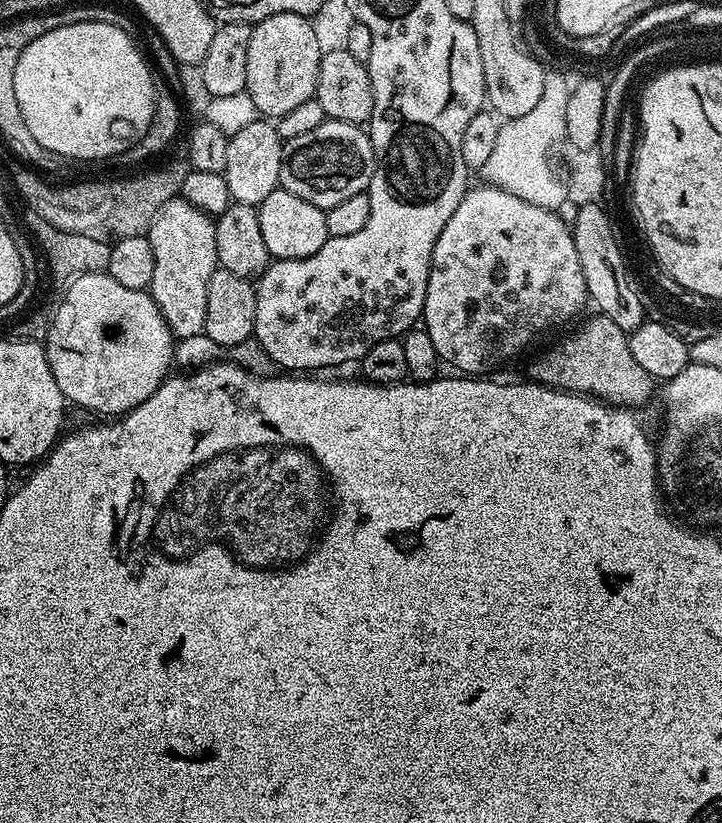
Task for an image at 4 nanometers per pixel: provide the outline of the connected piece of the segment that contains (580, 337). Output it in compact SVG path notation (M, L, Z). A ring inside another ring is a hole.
M593 314L577 332L560 340L536 364L535 379L550 388L562 388L595 396L613 406L639 409L652 396L654 381L630 354L629 333L623 332L610 318Z

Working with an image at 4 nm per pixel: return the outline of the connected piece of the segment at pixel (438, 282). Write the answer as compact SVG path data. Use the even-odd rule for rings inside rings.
M476 186L469 187L468 191L464 193L462 202L458 202L458 210L454 210L454 214L450 214L450 222L446 222L446 226L442 226L442 234L438 234L438 242L434 242L434 254L430 262L430 274L426 282L426 302L424 303L424 311L422 313L422 328L430 334L430 342L434 342L434 350L441 358L441 361L446 365L449 364L449 369L455 370L460 374L488 374L491 368L496 368L499 364L504 364L507 360L512 360L515 356L520 356L532 343L535 342L539 336L544 336L547 332L552 332L555 328L560 328L563 324L568 324L584 307L589 307L590 301L588 298L588 287L586 286L586 278L582 278L582 262L578 262L578 250L574 250L574 238L572 237L571 227L567 223L564 224L559 220L557 213L551 208L543 208L542 206L534 206L530 202L526 202L522 198L518 198L512 192L507 192L501 188L494 188L491 186Z

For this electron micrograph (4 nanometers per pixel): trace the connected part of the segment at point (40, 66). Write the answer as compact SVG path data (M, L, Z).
M83 20L66 26L58 26L46 34L42 34L42 38L34 38L34 42L30 42L30 46L19 49L18 66L14 66L14 95L18 98L18 110L22 110L22 118L26 118L26 127L30 129L30 134L41 146L46 146L46 150L63 156L68 162L72 162L72 160L104 160L107 156L119 157L144 137L146 130L152 125L152 119L156 113L158 84L157 81L152 81L152 72L148 69L143 54L136 49L132 38L129 33L113 24L107 24L101 20Z

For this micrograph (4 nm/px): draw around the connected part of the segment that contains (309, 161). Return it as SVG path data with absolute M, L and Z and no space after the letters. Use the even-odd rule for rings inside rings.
M325 119L318 130L283 141L279 187L327 210L354 194L367 192L375 169L376 155L367 131L354 124Z

